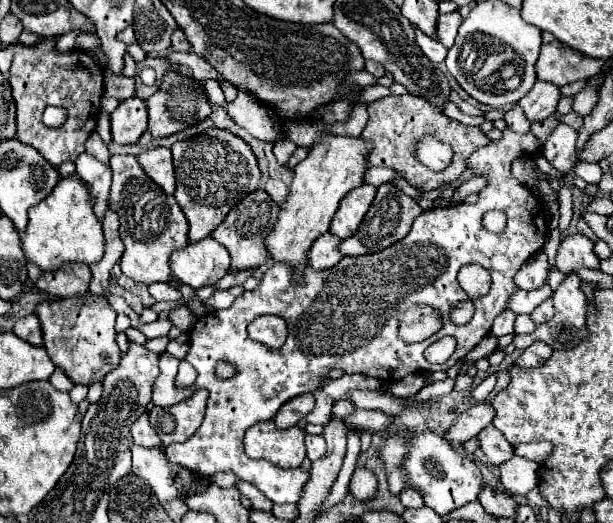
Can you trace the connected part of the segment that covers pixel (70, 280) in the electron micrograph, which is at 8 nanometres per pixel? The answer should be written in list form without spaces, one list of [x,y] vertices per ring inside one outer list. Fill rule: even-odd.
[[[73,264],[73,268],[61,268],[61,272],[43,272],[35,286],[57,298],[71,298],[89,292],[89,282],[91,270],[85,264]]]

